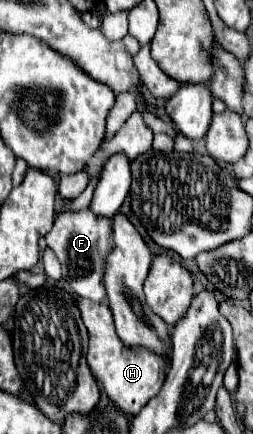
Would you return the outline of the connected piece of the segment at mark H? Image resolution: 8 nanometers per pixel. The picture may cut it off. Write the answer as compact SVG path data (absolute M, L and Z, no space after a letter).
M75 297L75 303L81 311L83 323L89 331L89 351L87 351L87 365L97 379L97 383L103 387L107 397L113 401L117 409L123 413L135 415L157 391L161 389L161 383L165 381L169 361L161 359L159 355L153 355L147 349L127 349L121 339L115 333L113 325L113 313L109 305L105 303L93 303L91 299Z

